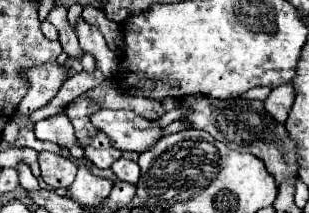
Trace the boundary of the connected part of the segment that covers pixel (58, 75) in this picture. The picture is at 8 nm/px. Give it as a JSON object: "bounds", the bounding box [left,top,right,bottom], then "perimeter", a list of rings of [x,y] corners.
{"bounds":[17,63,69,115],"perimeter":[[[45,63],[43,67],[31,67],[31,71],[25,71],[25,75],[31,87],[17,111],[29,115],[35,109],[47,105],[57,95],[57,91],[61,89],[69,75],[69,69],[59,63]]]}

